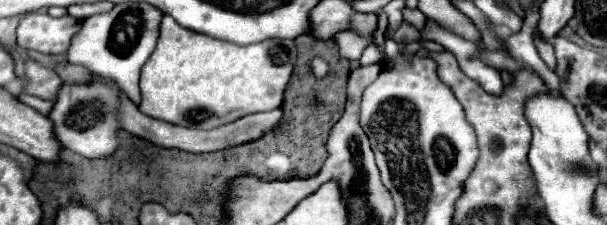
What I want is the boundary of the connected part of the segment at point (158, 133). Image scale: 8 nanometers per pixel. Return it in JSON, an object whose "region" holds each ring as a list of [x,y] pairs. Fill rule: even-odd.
{"region":[[[122,96],[120,100],[120,120],[122,120],[122,126],[126,132],[142,138],[142,140],[148,140],[160,148],[178,148],[178,150],[186,150],[186,152],[214,152],[214,150],[222,150],[222,148],[230,148],[230,146],[238,146],[238,144],[246,144],[246,142],[252,142],[252,140],[258,140],[262,138],[266,132],[272,132],[280,126],[284,118],[284,110],[282,108],[276,108],[276,110],[270,110],[270,112],[260,112],[260,114],[250,114],[250,116],[244,116],[232,124],[226,124],[222,128],[214,128],[214,130],[194,130],[194,128],[182,128],[182,126],[174,126],[174,124],[168,124],[164,120],[156,120],[156,118],[150,118],[146,114],[142,114],[128,96]]]}

